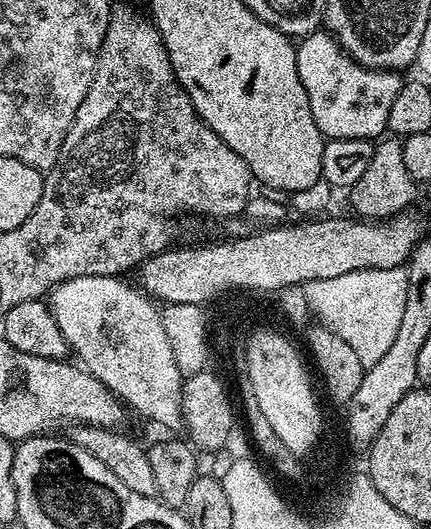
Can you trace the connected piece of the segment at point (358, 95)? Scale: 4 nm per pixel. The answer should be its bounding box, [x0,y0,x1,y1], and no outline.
[296,31,402,141]

